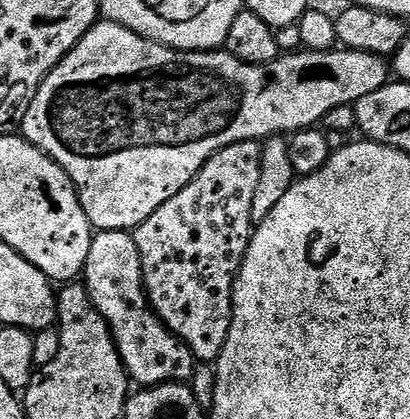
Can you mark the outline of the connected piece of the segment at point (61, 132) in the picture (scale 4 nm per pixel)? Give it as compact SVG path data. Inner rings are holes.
M100 20L85 32L75 48L48 73L46 80L33 96L30 108L26 112L22 134L68 173L69 180L76 185L76 195L80 198L82 208L92 227L97 231L126 230L131 232L150 216L154 216L154 212L158 212L158 208L162 208L162 204L166 204L166 200L178 196L178 192L182 192L182 188L186 188L186 184L190 184L190 180L194 180L194 176L198 176L198 172L206 164L206 160L210 160L210 156L214 156L222 148L239 142L254 142L267 140L273 136L288 136L297 130L315 127L317 124L323 123L326 112L330 112L330 108L351 106L358 100L362 100L362 96L370 96L370 92L378 92L378 88L387 86L389 81L389 63L381 55L370 52L358 52L343 48L334 50L301 49L294 54L284 54L265 66L255 66L238 60L223 48L191 52L171 50L168 46L159 46L157 42L151 42L150 39L143 38L142 35L135 34L133 30L127 30L116 22Z

